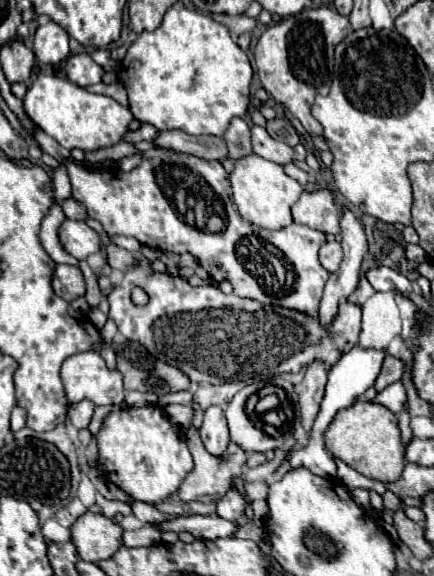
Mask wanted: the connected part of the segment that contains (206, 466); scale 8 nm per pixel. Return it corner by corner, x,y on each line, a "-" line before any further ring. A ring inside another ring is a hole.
191,426
186,433
186,443
193,458
194,468
192,472
184,478
184,482
182,482
182,486
180,486
180,490
178,490
178,498
180,498
180,500
186,500
186,502
188,502
188,500
214,502
214,500
222,498
230,488
240,486
240,492
242,492
244,498
246,498
247,507
245,515
248,518
252,518
252,502
250,502
250,498
248,498
248,494
246,494
246,490
244,490
244,480
242,480
242,466
246,464
246,452
244,452
240,446
236,446
234,442
230,442
228,448
226,448
226,452
224,452
222,456
212,456
212,454
204,448
199,432
193,426

